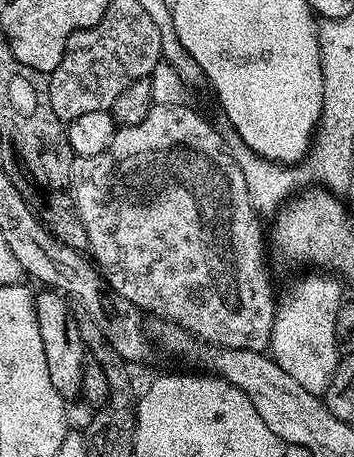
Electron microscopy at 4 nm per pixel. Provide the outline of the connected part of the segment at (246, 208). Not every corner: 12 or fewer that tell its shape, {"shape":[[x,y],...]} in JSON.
{"shape":[[155,104],[70,167],[109,291],[262,352],[264,224],[223,133]]}

